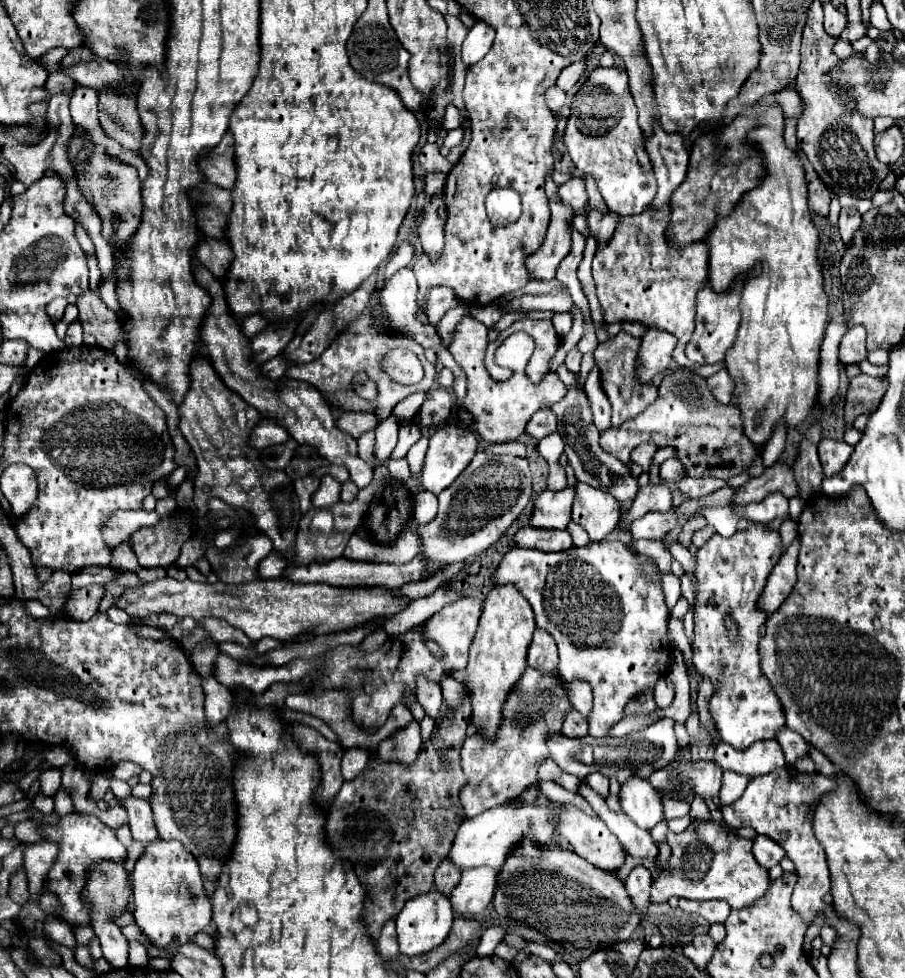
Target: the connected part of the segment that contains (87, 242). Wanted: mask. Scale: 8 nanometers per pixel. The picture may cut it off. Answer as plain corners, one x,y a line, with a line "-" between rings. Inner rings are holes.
78,223
75,226
75,235
85,254
95,255
95,246
92,240
85,229
81,225
78,225

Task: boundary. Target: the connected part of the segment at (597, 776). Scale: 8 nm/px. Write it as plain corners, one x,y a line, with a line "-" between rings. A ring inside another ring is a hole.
596,771
596,773
592,773
592,775
588,775
586,777
586,781
588,781
588,785
596,791
596,793
600,793
602,797
606,797
608,795
608,777
604,775
604,773
600,773
600,771

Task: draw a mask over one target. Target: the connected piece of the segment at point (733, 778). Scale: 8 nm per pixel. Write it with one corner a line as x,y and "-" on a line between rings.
724,773
722,775
722,789
720,789
720,801
722,801
722,805
730,805
732,801
736,801
750,781
752,781
750,775

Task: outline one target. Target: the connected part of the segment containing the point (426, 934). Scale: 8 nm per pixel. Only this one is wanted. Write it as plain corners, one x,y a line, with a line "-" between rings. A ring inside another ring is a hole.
430,891
430,893
424,893
422,897
414,897
414,901
406,901
404,909
396,917
400,953
408,957
416,957
416,955
424,955
432,951
434,947
442,945
450,933
452,921
454,921
454,913
452,913
450,901
442,893

